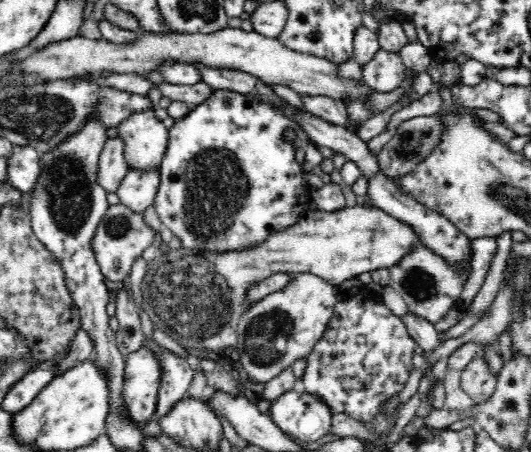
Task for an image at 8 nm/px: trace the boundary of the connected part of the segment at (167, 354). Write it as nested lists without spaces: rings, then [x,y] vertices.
[[[155,338],[146,345],[147,348],[155,350],[155,354],[161,360],[163,377],[161,377],[160,390],[155,406],[155,420],[165,417],[179,401],[183,401],[187,394],[187,389],[193,381],[195,372],[189,368],[189,364],[163,347],[153,342]]]

